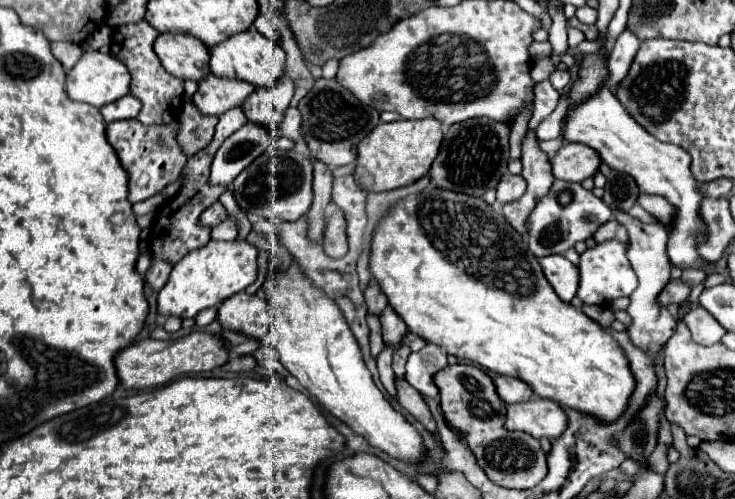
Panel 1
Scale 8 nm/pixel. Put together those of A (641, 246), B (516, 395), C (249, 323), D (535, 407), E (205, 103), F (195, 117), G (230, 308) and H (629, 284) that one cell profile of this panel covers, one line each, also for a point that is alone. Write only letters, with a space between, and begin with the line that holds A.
A
B
C G
D
E
F
H

